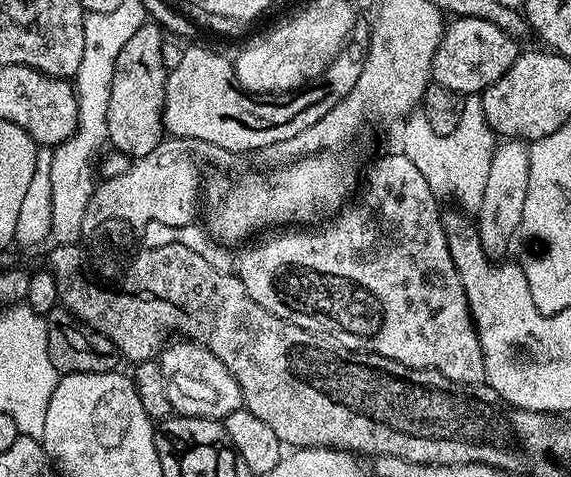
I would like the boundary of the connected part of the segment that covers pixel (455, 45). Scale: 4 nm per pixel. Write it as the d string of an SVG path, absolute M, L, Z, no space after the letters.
M455 17L442 30L440 47L436 47L430 68L432 81L463 95L481 94L483 89L496 83L496 79L500 79L508 67L512 67L520 52L518 45L519 42L500 31L496 23L471 17Z

